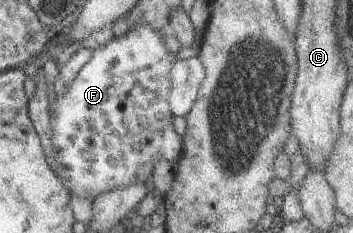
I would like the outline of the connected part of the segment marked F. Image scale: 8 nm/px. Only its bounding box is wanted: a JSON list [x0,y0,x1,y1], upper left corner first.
[48,23,177,203]

